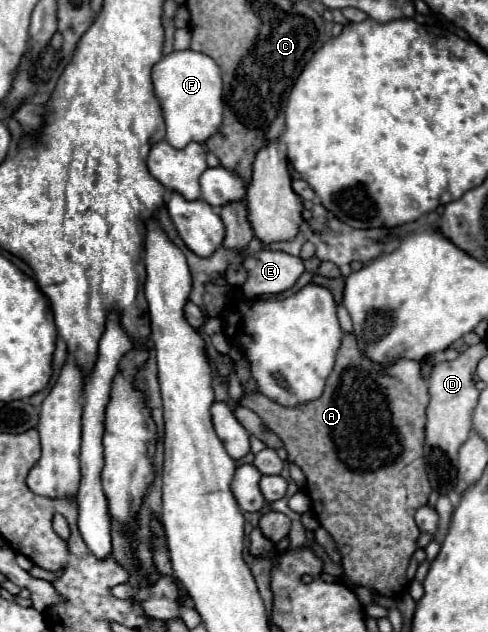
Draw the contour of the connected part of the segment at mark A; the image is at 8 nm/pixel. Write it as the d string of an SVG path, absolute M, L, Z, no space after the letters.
M347 333L343 335L335 367L319 399L305 405L283 407L263 393L253 391L245 393L239 401L239 405L255 411L263 423L279 435L289 453L289 461L299 465L305 473L311 511L335 539L343 557L343 581L351 587L367 587L385 597L397 597L407 589L407 565L417 551L419 537L413 517L431 495L423 461L427 395L427 383L421 377L417 361L399 359L393 367L383 369L365 359L355 337Z

